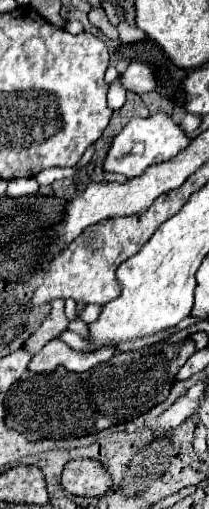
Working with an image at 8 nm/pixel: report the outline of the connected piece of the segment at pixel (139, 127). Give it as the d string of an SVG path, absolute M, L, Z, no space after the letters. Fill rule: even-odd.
M154 114L150 118L130 118L130 122L114 136L112 146L102 162L102 170L124 174L128 180L132 180L142 176L148 166L172 160L188 144L190 138L180 130L180 126L168 114Z

